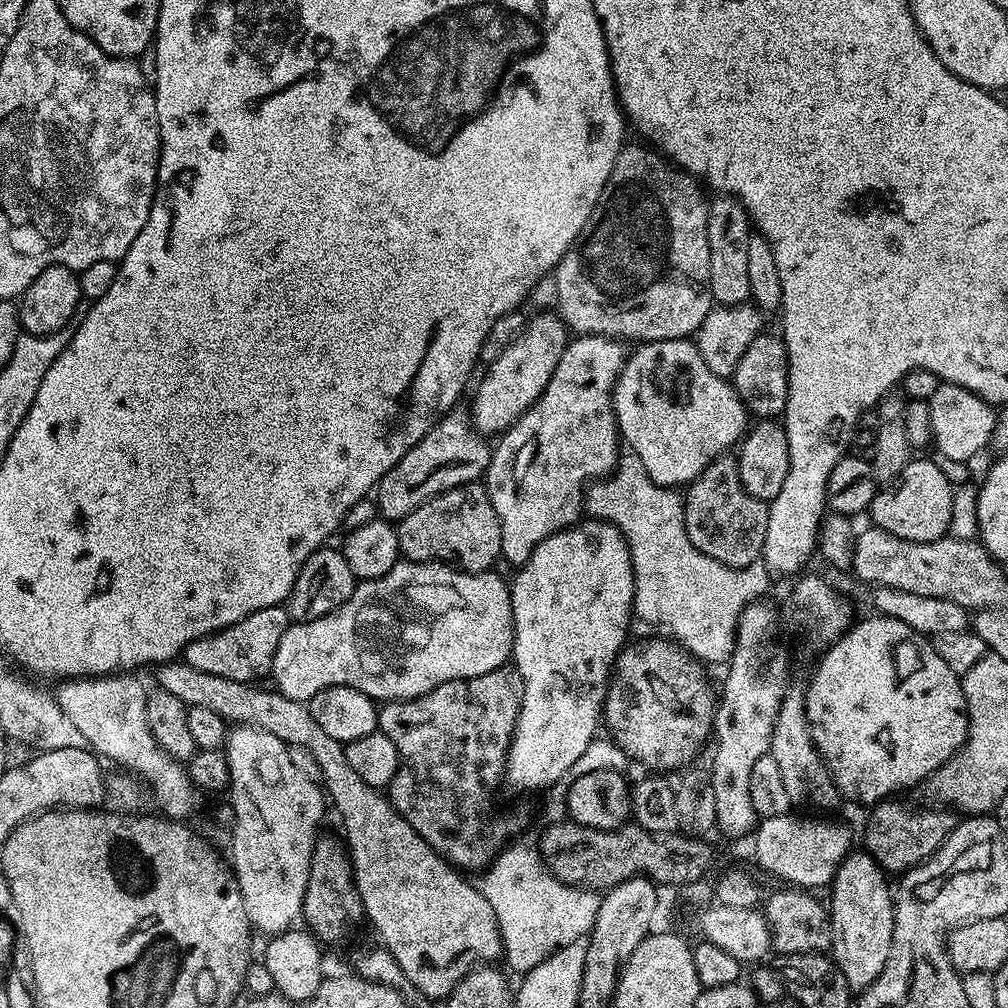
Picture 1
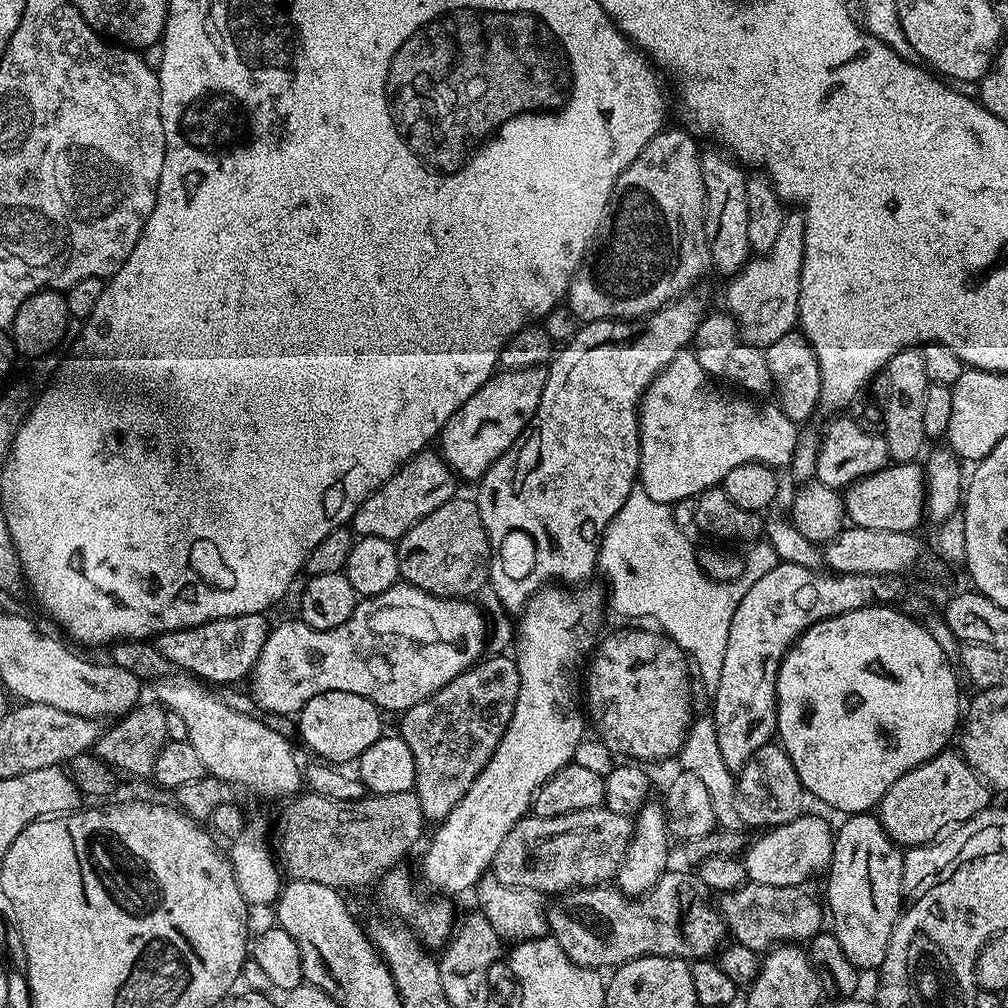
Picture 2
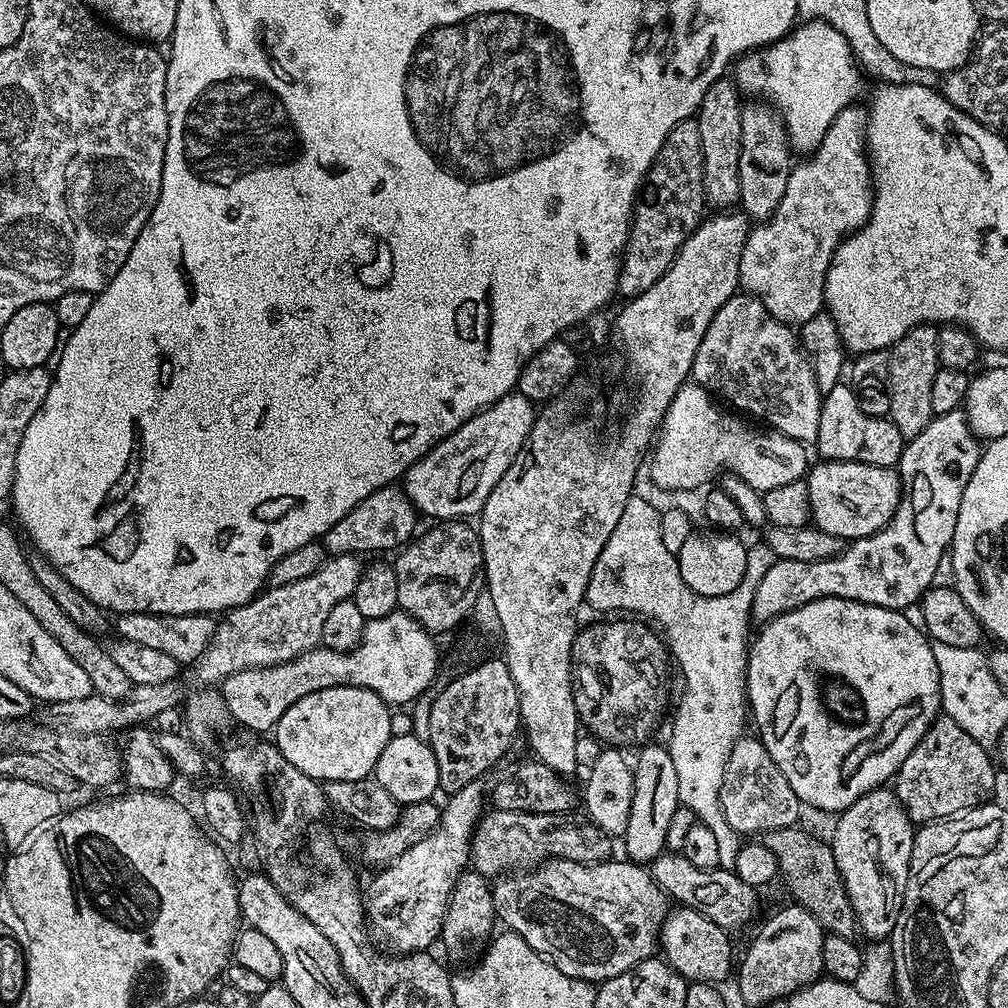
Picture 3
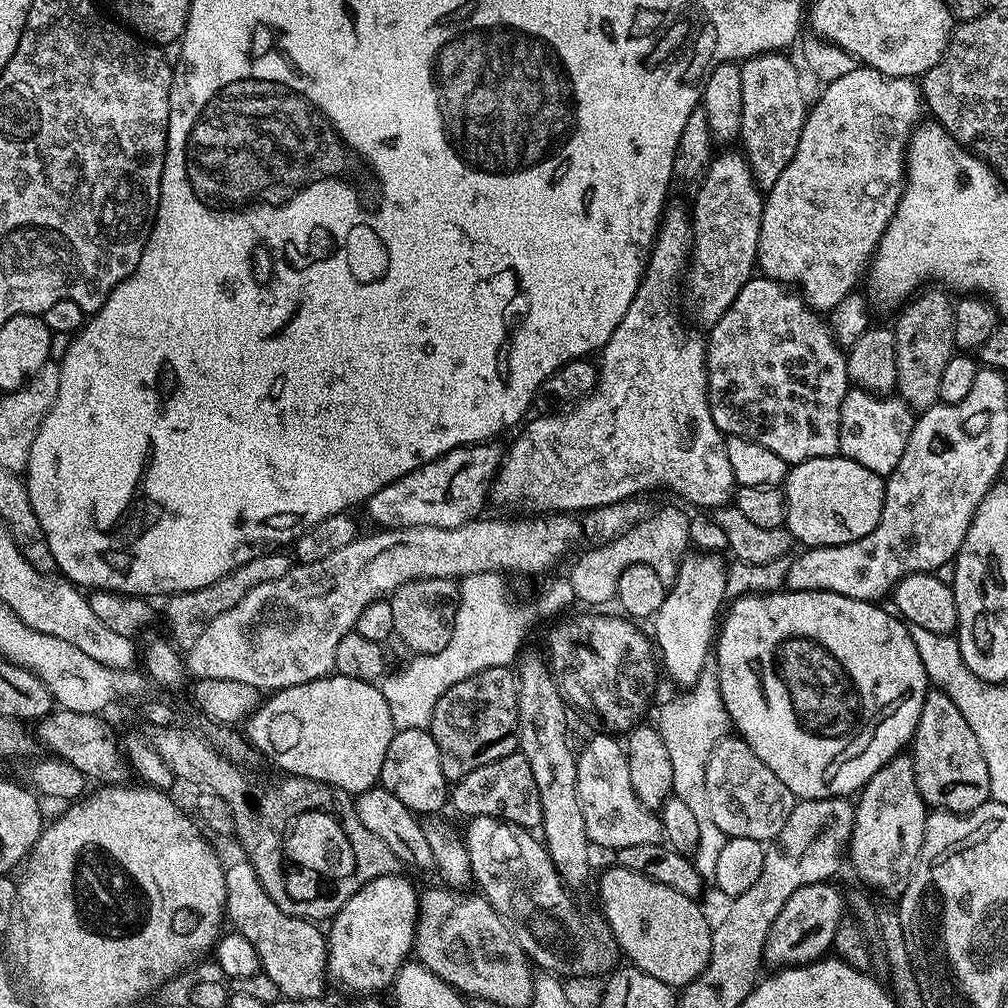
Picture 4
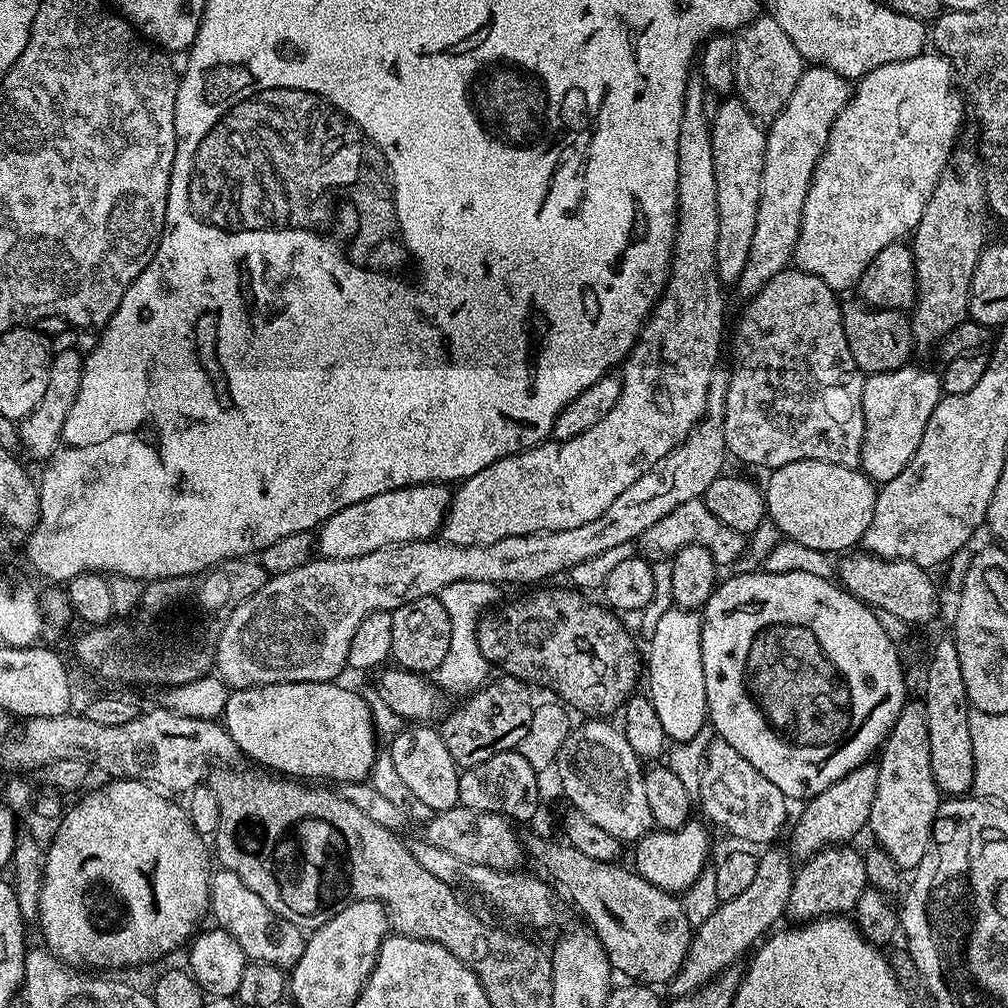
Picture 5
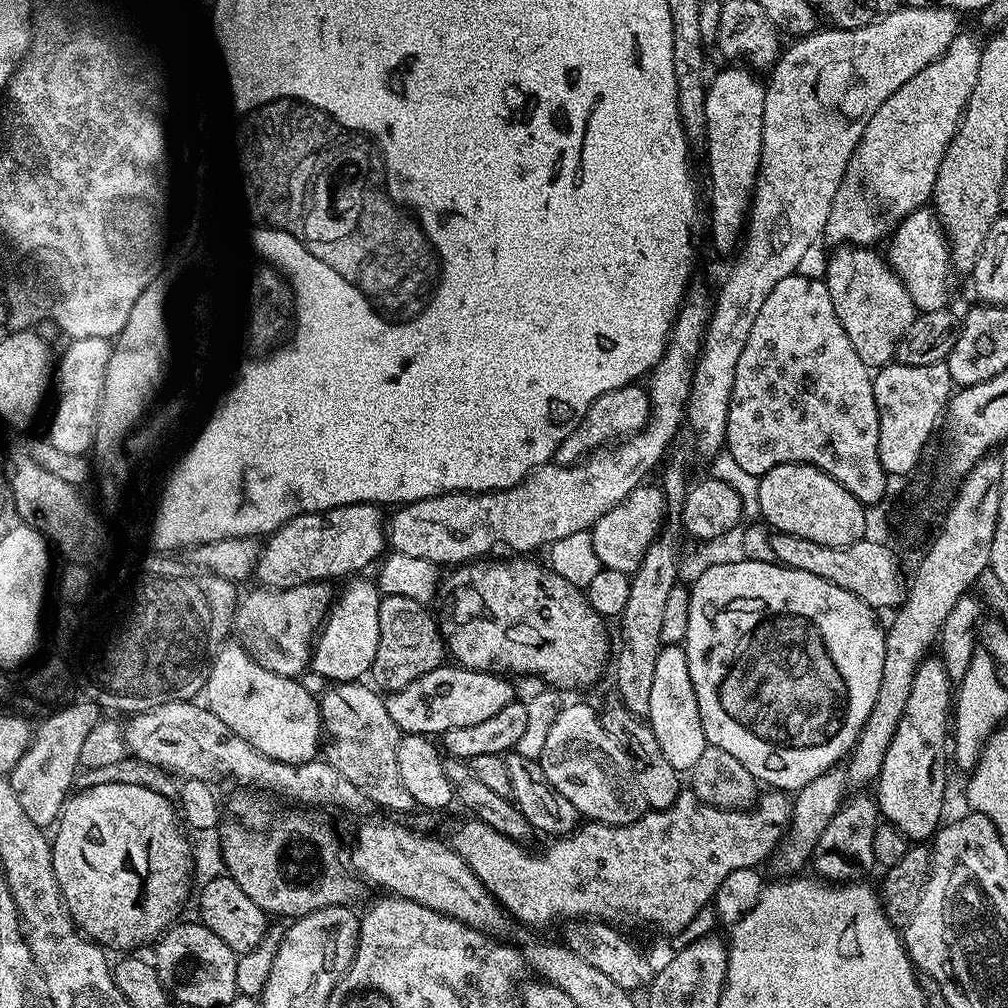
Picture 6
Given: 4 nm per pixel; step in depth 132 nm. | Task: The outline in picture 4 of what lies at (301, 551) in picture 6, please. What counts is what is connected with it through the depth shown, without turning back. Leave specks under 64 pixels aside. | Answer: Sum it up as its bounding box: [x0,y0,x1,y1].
[366,442,502,529]

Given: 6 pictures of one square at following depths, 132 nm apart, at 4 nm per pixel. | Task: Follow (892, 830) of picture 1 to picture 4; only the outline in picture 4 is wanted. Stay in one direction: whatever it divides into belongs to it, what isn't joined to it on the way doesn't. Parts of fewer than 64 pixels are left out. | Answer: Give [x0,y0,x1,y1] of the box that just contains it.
[910,690,990,814]

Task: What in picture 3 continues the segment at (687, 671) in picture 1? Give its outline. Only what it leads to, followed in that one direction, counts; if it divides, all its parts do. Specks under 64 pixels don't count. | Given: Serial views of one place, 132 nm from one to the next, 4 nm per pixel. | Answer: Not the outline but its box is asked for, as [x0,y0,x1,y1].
[572,618,670,746]

